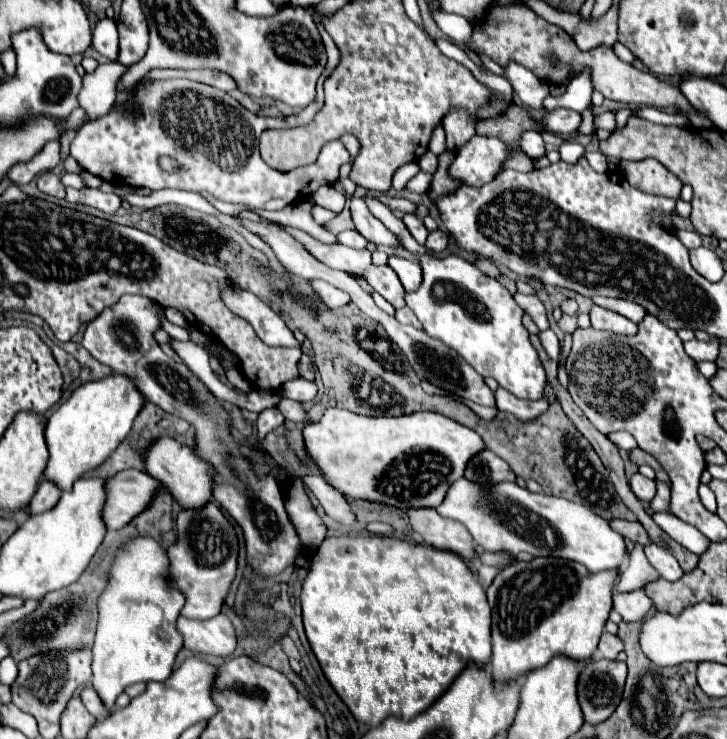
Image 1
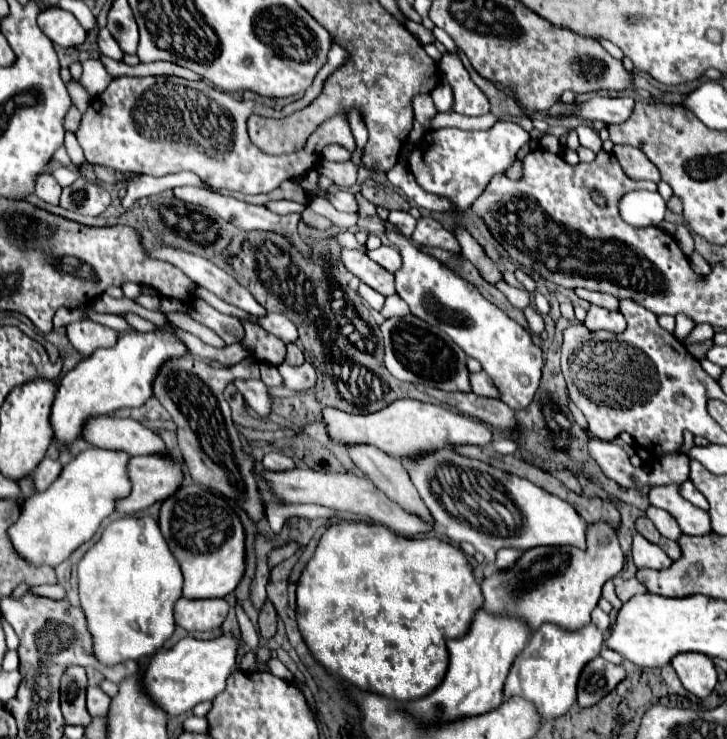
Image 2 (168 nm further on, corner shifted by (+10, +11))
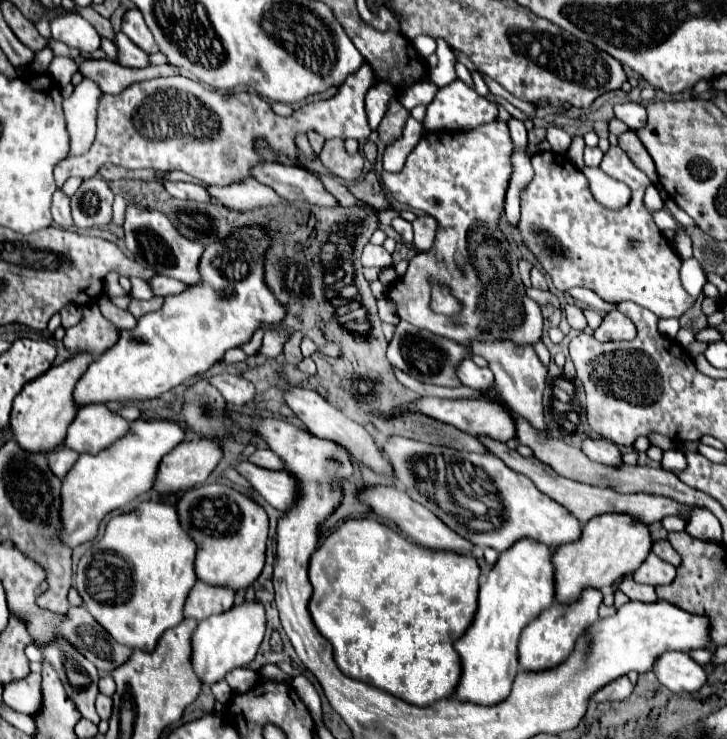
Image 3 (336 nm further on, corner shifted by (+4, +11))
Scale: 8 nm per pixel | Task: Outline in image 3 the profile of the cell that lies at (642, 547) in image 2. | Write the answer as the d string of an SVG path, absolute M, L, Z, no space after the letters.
M649 553L649 557L641 563L637 571L633 571L633 579L645 585L669 585L675 579L675 567L667 565L663 559Z

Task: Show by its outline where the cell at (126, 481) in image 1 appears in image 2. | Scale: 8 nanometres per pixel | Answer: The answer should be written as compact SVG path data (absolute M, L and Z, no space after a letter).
M131 457L127 469L133 489L127 497L115 503L115 511L123 515L143 511L155 501L165 501L179 489L183 481L181 467L177 461L167 457Z

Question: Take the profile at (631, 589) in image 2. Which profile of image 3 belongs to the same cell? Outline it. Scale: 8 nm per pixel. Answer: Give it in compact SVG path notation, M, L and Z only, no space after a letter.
M625 577L619 583L619 591L623 591L631 601L643 601L643 603L653 603L657 601L657 593L651 585L639 585L631 577Z

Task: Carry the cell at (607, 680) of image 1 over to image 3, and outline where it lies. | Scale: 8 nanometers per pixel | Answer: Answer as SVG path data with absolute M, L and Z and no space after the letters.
M619 677L617 681L611 681L611 685L605 685L601 691L593 695L595 701L623 701L633 693L633 685L627 677Z

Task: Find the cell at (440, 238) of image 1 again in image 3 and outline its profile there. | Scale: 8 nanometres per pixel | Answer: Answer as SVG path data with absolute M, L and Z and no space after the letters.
M419 215L413 221L413 231L415 231L415 249L417 251L427 251L431 249L433 241L435 241L435 233L437 233L437 221L431 215Z

